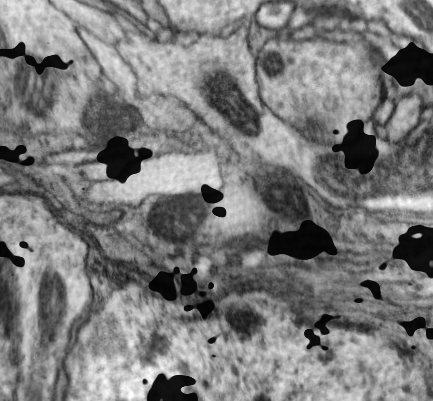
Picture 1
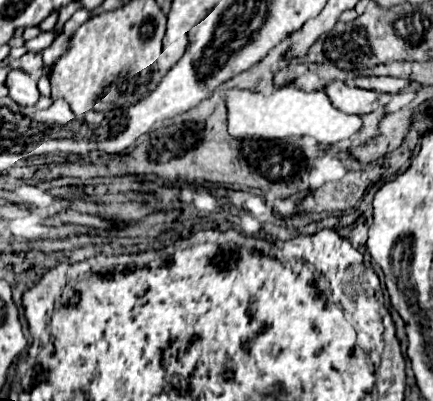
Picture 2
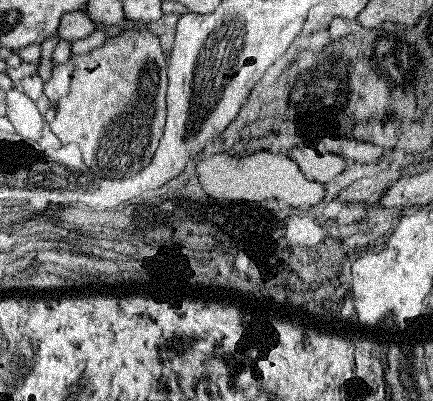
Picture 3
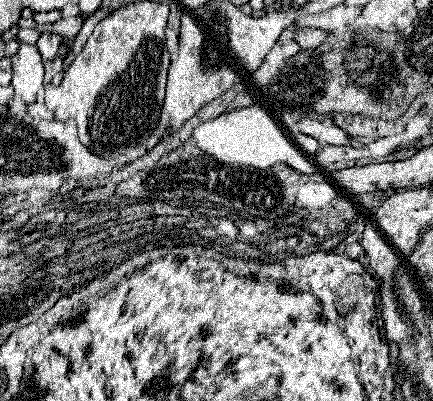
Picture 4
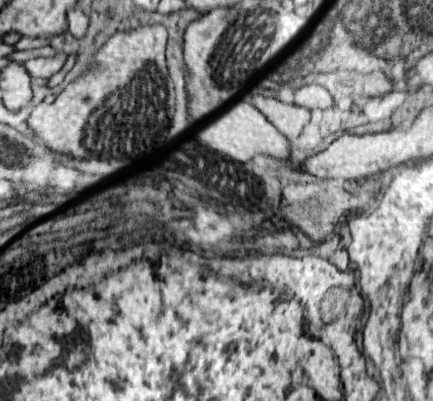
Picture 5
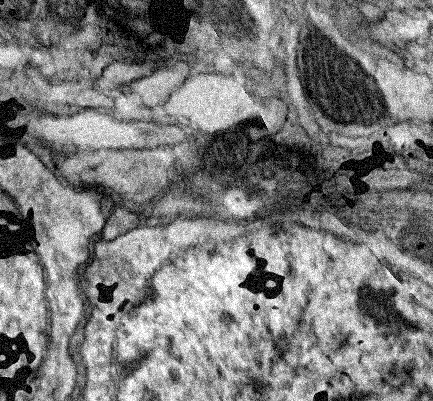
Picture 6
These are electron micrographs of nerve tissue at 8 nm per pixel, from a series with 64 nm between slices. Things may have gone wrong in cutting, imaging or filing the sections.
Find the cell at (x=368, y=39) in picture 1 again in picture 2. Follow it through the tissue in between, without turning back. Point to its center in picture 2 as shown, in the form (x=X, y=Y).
(x=45, y=40)

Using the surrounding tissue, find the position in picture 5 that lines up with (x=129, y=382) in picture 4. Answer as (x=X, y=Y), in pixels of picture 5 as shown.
(x=138, y=377)

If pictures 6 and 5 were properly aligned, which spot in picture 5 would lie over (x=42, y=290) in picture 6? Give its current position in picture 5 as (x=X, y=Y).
(x=402, y=322)

